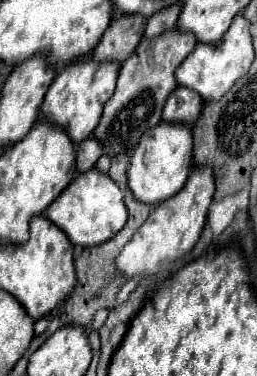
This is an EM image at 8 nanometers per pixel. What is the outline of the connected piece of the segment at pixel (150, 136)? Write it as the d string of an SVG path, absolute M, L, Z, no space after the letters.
M163 122L157 124L155 128L151 128L151 132L147 132L147 136L143 136L143 140L139 142L139 146L131 156L127 178L133 196L145 204L159 204L175 196L189 176L191 160L193 160L191 130L183 124L163 124Z

